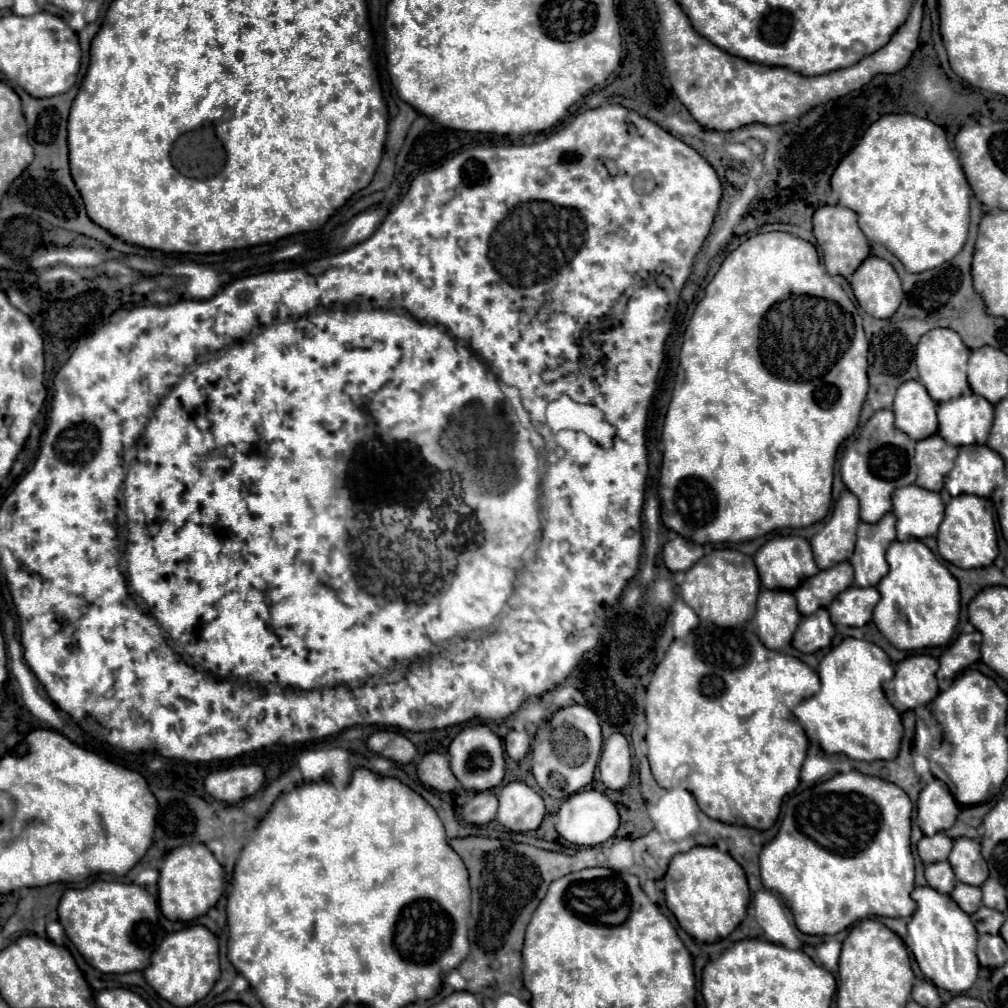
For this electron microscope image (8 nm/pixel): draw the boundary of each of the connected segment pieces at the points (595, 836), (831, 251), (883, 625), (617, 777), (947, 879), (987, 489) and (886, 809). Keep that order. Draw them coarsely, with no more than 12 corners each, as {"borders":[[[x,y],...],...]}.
{"borders":[[[598,790],[570,796],[556,832],[596,846],[618,830],[616,806]],[[844,206],[814,212],[830,276],[850,278],[870,256],[858,216]],[[894,540],[874,624],[898,650],[950,642],[958,580]],[[612,734],[598,764],[600,780],[622,790],[632,774],[628,740]],[[934,862],[926,866],[930,888],[950,894],[956,886],[952,866]],[[962,446],[946,478],[950,496],[988,498],[1004,462],[988,446]],[[896,784],[788,798],[762,884],[804,934],[916,910]]]}

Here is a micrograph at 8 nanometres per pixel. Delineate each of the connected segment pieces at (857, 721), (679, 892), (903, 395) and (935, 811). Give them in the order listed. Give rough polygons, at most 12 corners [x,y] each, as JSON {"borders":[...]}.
{"borders":[[[844,638],[794,708],[826,754],[894,760],[904,736],[884,696],[894,664]],[[728,852],[676,854],[666,906],[694,940],[744,920],[746,874]],[[918,380],[894,398],[894,424],[912,440],[938,432],[936,406]],[[942,780],[924,786],[916,822],[926,836],[952,828],[960,804]]]}

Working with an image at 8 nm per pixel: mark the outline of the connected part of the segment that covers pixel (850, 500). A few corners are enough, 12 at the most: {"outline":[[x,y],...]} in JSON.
{"outline":[[844,490],[810,540],[818,568],[850,560],[858,500]]}

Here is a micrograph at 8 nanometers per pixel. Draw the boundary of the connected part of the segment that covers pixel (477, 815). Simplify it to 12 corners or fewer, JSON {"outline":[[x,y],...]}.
{"outline":[[492,792],[474,794],[462,808],[468,824],[488,824],[498,810]]}

